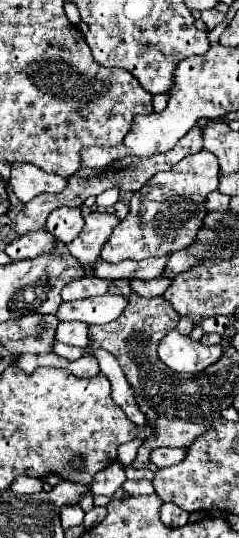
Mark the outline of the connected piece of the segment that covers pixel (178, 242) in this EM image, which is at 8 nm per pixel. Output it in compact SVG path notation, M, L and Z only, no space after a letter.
M200 151L196 155L184 157L166 173L156 173L144 189L138 189L130 199L130 213L124 221L116 225L110 239L100 251L100 261L120 263L124 259L144 259L158 257L164 253L180 251L196 241L200 221L204 219L206 193L218 187L218 157L210 151Z

